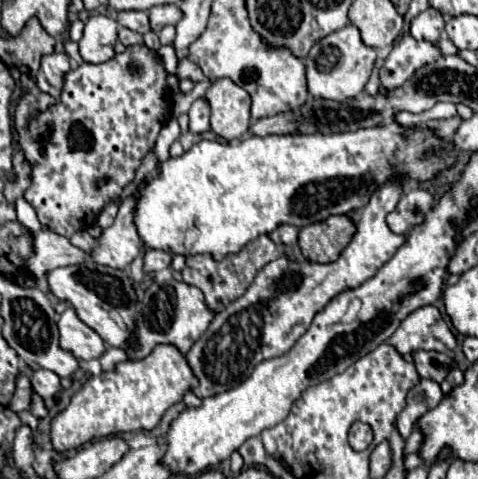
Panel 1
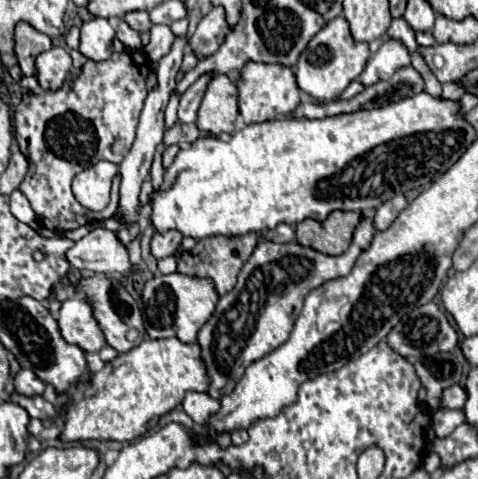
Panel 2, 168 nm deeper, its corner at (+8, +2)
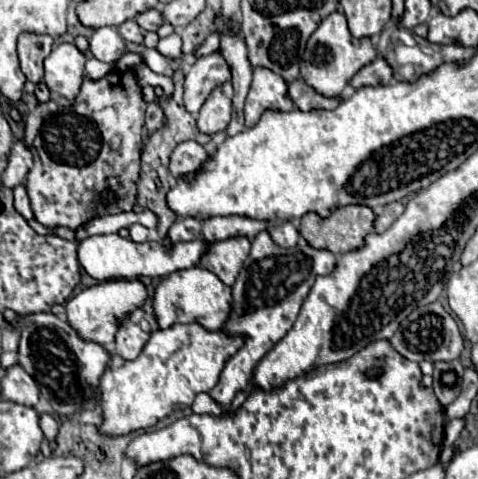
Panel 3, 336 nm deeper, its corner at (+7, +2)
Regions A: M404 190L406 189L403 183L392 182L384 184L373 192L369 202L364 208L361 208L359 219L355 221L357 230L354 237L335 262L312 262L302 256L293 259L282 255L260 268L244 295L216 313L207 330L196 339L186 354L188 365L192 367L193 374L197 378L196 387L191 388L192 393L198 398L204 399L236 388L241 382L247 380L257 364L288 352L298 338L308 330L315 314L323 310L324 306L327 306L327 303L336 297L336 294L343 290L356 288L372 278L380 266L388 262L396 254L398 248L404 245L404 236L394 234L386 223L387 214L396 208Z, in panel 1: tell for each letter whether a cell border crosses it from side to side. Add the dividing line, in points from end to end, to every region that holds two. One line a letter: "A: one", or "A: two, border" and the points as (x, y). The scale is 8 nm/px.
A: one

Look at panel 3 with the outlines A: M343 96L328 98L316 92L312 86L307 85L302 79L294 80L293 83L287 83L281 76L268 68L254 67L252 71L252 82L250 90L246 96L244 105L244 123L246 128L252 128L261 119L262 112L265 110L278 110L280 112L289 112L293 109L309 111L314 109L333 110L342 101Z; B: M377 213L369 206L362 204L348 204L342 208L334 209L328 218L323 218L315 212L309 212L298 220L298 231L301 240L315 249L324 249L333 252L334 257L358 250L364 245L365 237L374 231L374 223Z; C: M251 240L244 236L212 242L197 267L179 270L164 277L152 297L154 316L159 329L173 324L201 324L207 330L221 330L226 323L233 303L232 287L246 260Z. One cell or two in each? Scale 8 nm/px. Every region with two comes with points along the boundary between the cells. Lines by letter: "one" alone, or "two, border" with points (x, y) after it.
A: two, border (288, 83), (287, 95), (296, 108)
B: one
C: two, border (197, 265), (209, 269), (231, 287)

